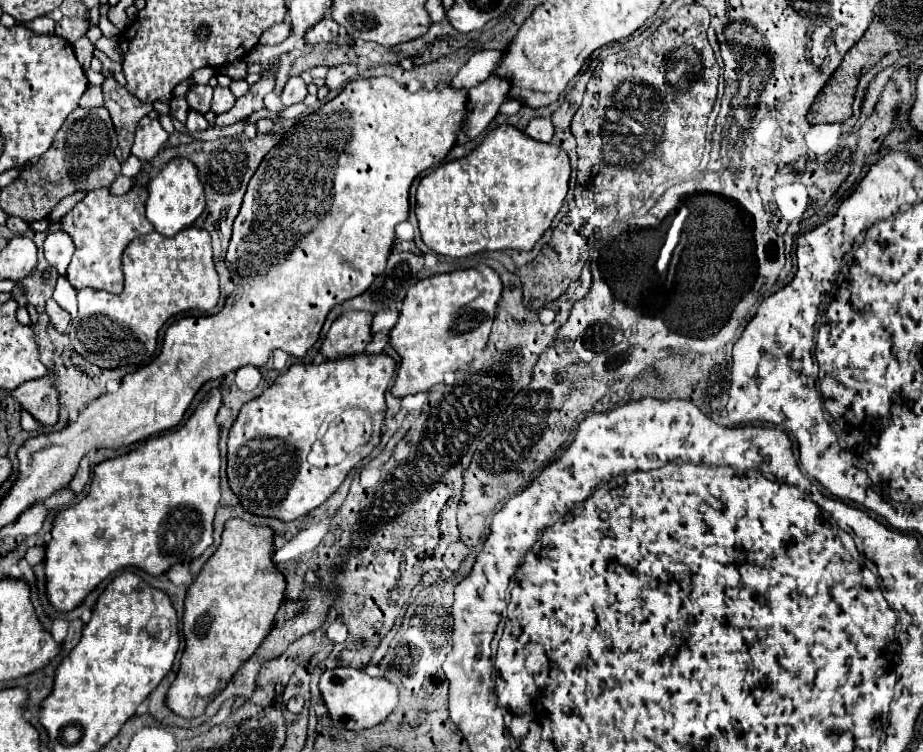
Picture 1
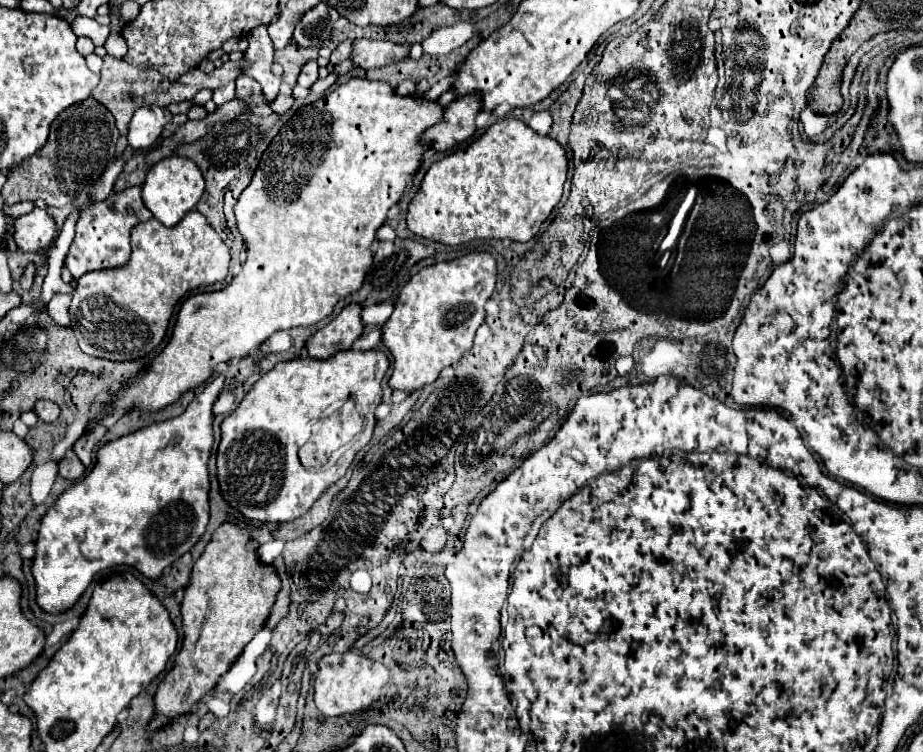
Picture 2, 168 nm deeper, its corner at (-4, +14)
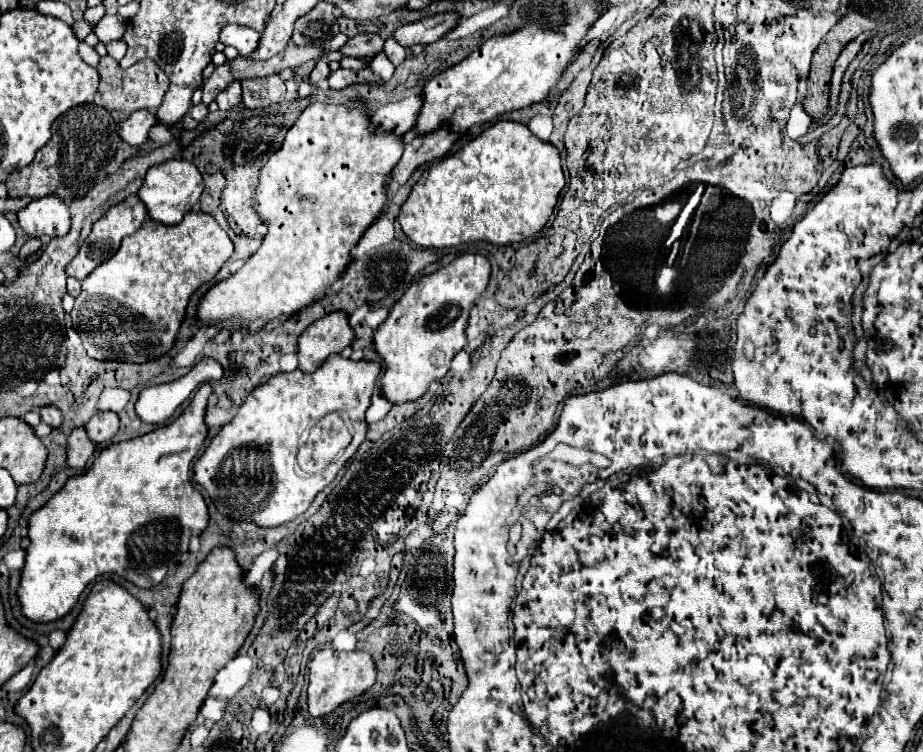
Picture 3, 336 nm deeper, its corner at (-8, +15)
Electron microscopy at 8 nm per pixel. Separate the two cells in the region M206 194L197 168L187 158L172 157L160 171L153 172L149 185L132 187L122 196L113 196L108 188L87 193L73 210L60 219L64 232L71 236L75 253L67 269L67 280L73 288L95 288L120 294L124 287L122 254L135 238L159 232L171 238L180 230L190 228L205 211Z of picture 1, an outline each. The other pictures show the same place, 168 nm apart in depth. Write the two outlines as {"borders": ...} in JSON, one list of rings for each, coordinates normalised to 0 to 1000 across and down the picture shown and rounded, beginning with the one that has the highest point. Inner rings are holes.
{"borders":[[[[183,210],[173,227],[166,229],[158,250],[158,289],[173,314],[185,316],[195,306],[206,303],[222,281],[223,258],[220,243],[216,239],[213,223],[203,210]]],[[[143,249],[132,261],[120,259],[117,250],[106,250],[94,257],[65,291],[65,303],[77,314],[81,327],[72,364],[79,383],[85,387],[96,382],[121,391],[133,387],[132,338],[135,328],[144,318],[167,307],[166,298],[158,289],[159,259],[158,249]]]]}

